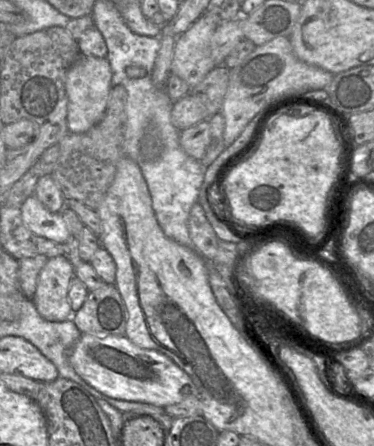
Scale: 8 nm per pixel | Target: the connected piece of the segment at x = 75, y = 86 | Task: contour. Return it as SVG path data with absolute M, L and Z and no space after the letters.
M79 55L66 75L68 97L67 125L69 133L81 134L90 130L104 117L112 88L112 70L104 58Z

